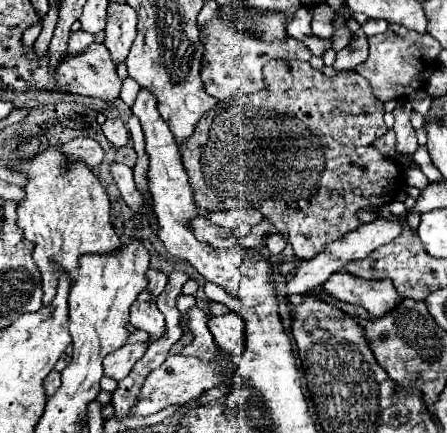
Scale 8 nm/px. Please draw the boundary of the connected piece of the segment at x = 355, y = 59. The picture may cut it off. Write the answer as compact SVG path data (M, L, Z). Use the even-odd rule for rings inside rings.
M358 31L358 41L352 43L352 47L346 47L344 51L338 53L334 67L336 69L354 69L358 63L364 61L368 53L368 45L366 45L366 37L362 31Z

